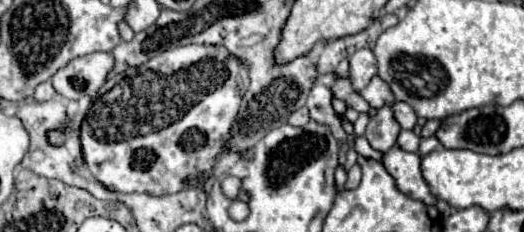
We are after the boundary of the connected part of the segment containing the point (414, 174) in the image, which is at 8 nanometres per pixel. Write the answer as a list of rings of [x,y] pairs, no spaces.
[[[394,145],[390,151],[382,155],[382,165],[396,181],[398,191],[412,199],[422,199],[424,203],[436,203],[436,197],[430,195],[426,183],[422,183],[422,171],[418,163],[420,163],[418,153],[408,153],[398,145]]]

